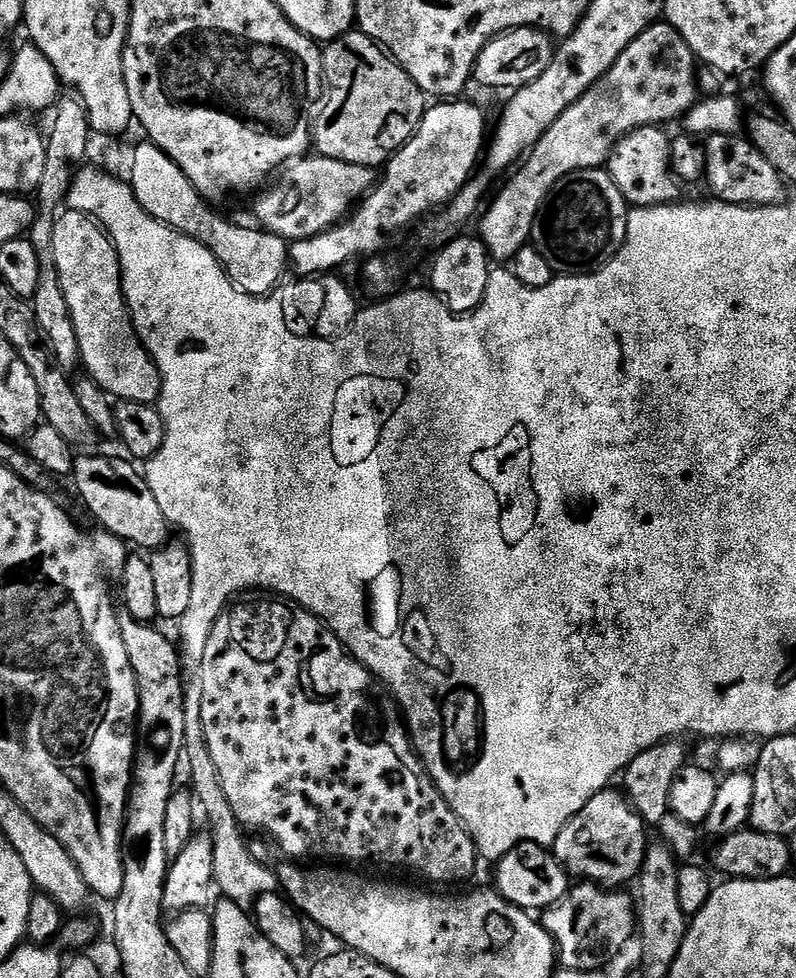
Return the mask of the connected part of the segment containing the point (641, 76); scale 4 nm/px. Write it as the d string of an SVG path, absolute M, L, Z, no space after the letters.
M667 22L651 24L641 36L634 38L634 42L630 42L630 46L622 50L618 62L610 66L607 74L597 84L590 86L590 90L586 90L586 94L582 94L582 98L578 98L578 102L566 109L558 118L558 122L554 122L554 126L550 126L550 130L542 134L542 138L532 147L532 151L527 153L523 163L511 173L513 176L508 185L496 197L491 197L492 205L490 200L483 209L479 217L481 220L478 239L486 246L489 257L496 262L511 262L514 254L518 254L518 250L522 250L522 246L531 241L534 218L546 194L550 194L553 186L564 176L578 170L604 168L614 146L636 128L668 126L671 120L679 121L683 118L698 103L696 67L698 61L690 46L683 40L682 34Z

